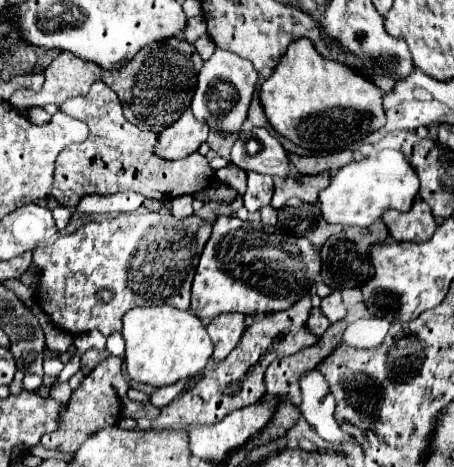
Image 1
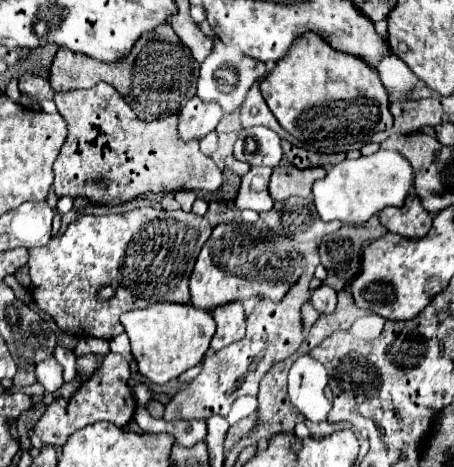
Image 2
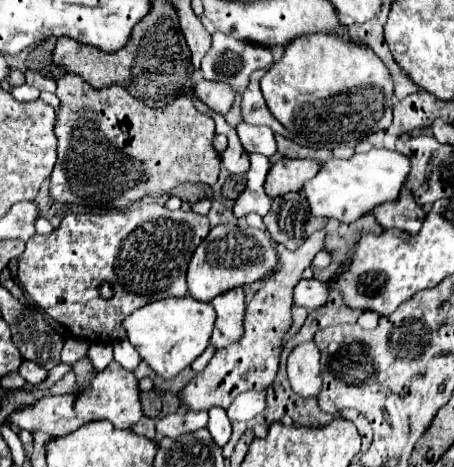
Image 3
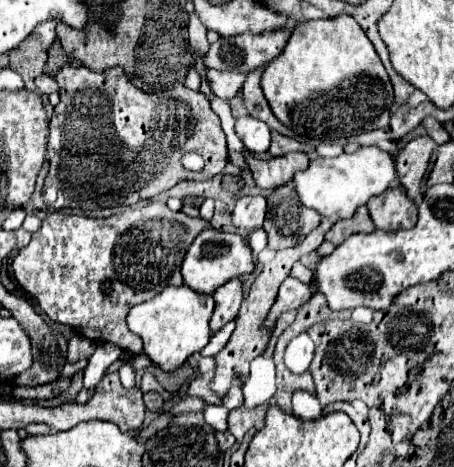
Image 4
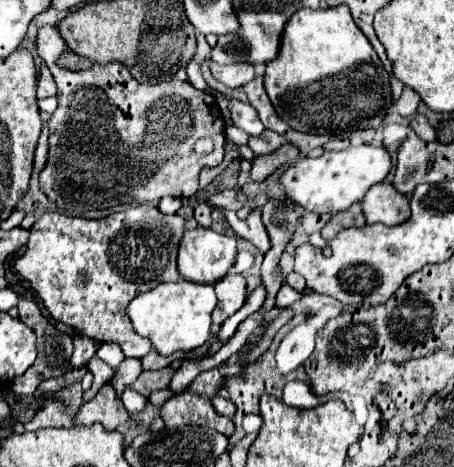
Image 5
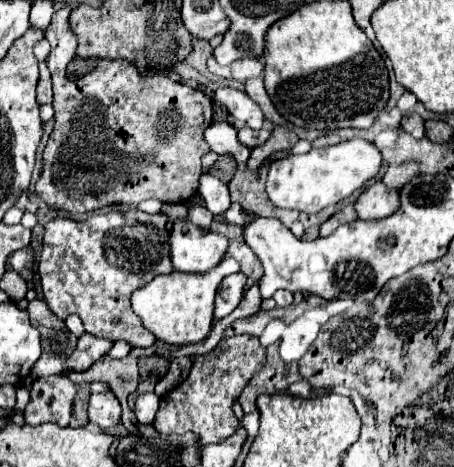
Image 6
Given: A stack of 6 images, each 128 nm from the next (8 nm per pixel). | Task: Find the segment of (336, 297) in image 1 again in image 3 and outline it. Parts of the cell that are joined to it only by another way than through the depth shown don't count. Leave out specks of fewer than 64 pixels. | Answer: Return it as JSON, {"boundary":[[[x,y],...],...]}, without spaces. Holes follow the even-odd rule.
{"boundary":[[[302,278],[294,288],[294,302],[308,310],[322,306],[326,302],[326,296],[328,296],[328,284],[318,282],[314,278],[310,278],[310,280]]]}

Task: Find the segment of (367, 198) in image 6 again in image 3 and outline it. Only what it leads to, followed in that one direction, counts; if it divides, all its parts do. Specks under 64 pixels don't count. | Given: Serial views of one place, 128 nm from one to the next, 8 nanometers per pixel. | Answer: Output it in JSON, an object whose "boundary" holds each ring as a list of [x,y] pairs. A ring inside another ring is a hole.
{"boundary":[[[408,186],[402,188],[400,200],[380,204],[372,210],[372,214],[376,216],[376,220],[382,228],[386,228],[386,230],[398,228],[398,230],[406,230],[410,234],[416,234],[420,230],[422,220],[426,216],[426,212],[416,204]]]}

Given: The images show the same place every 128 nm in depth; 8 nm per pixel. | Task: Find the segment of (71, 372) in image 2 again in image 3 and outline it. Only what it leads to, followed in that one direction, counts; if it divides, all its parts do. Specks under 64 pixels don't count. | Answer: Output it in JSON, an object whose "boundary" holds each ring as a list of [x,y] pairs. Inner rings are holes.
{"boundary":[[[68,338],[64,342],[64,348],[62,348],[62,362],[64,364],[74,364],[74,362],[86,358],[88,348],[90,348],[90,344],[84,338]]]}

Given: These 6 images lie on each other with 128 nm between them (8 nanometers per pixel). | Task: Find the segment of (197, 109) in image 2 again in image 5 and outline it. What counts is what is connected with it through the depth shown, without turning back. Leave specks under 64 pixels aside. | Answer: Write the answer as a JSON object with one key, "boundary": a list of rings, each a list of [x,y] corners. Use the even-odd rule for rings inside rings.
{"boundary":[[[210,62],[210,72],[216,80],[220,80],[222,84],[230,86],[230,88],[238,88],[248,84],[250,80],[256,78],[256,70],[252,64],[228,64],[228,66],[220,66],[216,62]]]}

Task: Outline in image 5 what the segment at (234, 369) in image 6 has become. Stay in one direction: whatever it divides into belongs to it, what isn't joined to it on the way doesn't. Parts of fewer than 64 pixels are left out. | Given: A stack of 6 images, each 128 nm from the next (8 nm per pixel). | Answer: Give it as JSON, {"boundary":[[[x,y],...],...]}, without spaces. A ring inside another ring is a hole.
{"boundary":[[[212,368],[208,372],[200,372],[196,376],[194,382],[190,382],[190,386],[184,392],[174,394],[170,400],[164,402],[164,406],[160,408],[160,416],[166,424],[166,428],[178,428],[184,424],[196,424],[196,426],[208,426],[214,428],[216,432],[224,434],[224,436],[232,436],[234,434],[234,422],[232,418],[226,418],[222,414],[218,414],[212,406],[212,398],[226,386],[226,374],[222,374],[218,368]]]}

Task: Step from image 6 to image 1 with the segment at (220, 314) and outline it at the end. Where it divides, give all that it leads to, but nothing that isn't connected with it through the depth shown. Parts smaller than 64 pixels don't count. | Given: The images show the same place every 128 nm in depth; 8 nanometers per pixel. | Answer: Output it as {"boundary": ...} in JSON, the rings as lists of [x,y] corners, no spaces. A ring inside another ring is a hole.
{"boundary":[[[232,312],[232,316],[216,316],[216,320],[210,320],[208,334],[214,342],[212,358],[214,360],[226,358],[240,342],[240,336],[244,334],[244,330],[246,330],[246,324],[240,312]]]}

